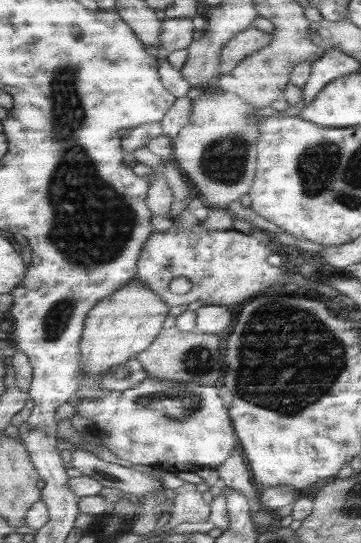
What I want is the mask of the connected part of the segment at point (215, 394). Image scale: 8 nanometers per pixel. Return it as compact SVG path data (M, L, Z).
M149 377L124 392L83 399L76 411L98 426L104 446L131 465L195 472L207 467L217 469L231 457L241 440L219 389L220 385Z

